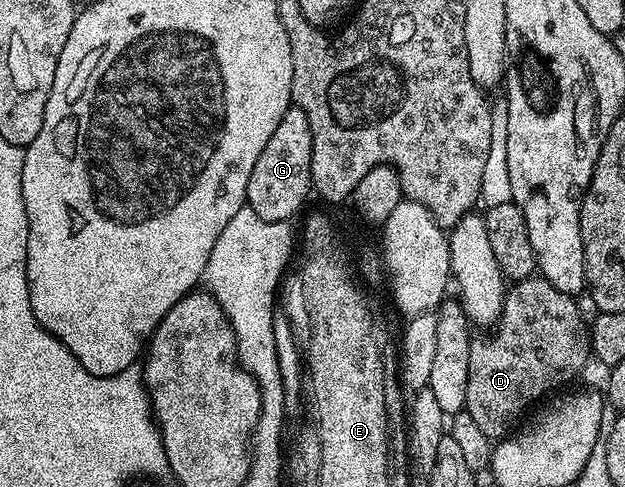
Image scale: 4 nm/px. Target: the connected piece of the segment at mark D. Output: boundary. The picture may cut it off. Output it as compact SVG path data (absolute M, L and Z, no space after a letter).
M532 277L532 278L530 278L530 279L520 279L520 280L518 280L518 281L515 281L515 282L512 282L512 283L511 283L511 284L510 284L510 286L508 286L508 288L507 288L507 296L506 296L506 297L505 297L505 301L504 301L504 302L503 302L503 308L502 308L502 309L501 309L501 313L500 313L500 314L499 314L499 320L497 320L497 322L496 322L496 323L495 323L495 326L494 326L494 328L493 328L493 330L492 330L492 331L491 331L491 332L490 332L490 333L479 333L479 334L476 334L476 335L475 335L475 336L474 336L474 338L472 338L472 341L471 341L471 344L470 344L470 345L469 345L469 381L468 381L468 389L467 389L467 390L466 390L466 392L465 392L465 397L466 397L466 398L467 398L467 404L466 404L466 408L465 408L465 412L467 412L467 414L468 414L468 415L469 415L469 417L471 417L471 418L472 418L472 419L473 419L473 421L475 421L475 422L476 422L476 423L477 423L477 427L478 427L478 429L481 429L481 431L482 431L482 433L483 433L483 434L485 434L485 435L486 435L486 436L487 436L487 438L489 438L489 440L491 440L491 441L498 441L498 440L500 440L500 439L502 439L502 438L504 438L504 437L506 437L506 436L508 436L508 435L510 435L510 434L512 434L512 432L514 432L514 431L515 431L515 430L516 430L516 428L518 428L518 427L519 427L519 426L520 426L520 423L521 423L521 420L522 420L522 419L523 419L523 418L524 418L524 416L526 416L526 415L527 415L527 414L528 414L528 412L530 412L530 411L531 411L531 410L532 410L532 408L534 408L534 407L535 407L535 406L536 406L536 404L535 404L535 405L534 405L534 403L535 403L535 402L537 402L537 401L538 401L538 399L543 399L543 398L544 398L544 399L543 399L543 400L546 400L546 399L547 399L547 398L548 398L548 396L550 396L550 395L551 395L551 394L552 394L552 393L555 393L555 392L558 392L558 391L559 391L559 390L560 390L560 389L563 389L563 388L566 388L566 387L567 387L567 386L568 386L568 385L571 385L571 384L567 384L567 385L566 385L566 383L571 383L571 382L573 382L573 381L574 381L574 379L575 379L575 378L577 378L577 377L578 377L578 375L579 375L579 374L581 374L581 373L582 373L582 371L583 371L583 370L585 370L585 369L586 369L586 367L587 367L587 355L588 355L588 359L589 359L589 335L588 335L588 332L587 332L587 331L586 331L586 330L585 330L585 319L584 319L584 323L583 323L583 319L582 319L582 317L581 317L581 316L579 316L579 307L578 307L578 305L577 305L577 304L575 304L575 302L576 302L576 300L575 300L575 299L574 299L574 298L572 298L572 296L570 296L570 295L566 295L566 294L565 294L565 293L561 293L561 289L557 289L557 288L556 288L556 287L554 287L554 285L553 285L553 284L551 284L551 282L549 282L549 281L548 281L548 280L547 280L547 279L546 279L546 278L545 278L545 277Z

